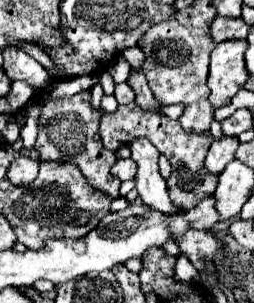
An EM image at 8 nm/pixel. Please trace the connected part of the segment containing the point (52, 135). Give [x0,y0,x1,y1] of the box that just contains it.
[25,90,121,198]

